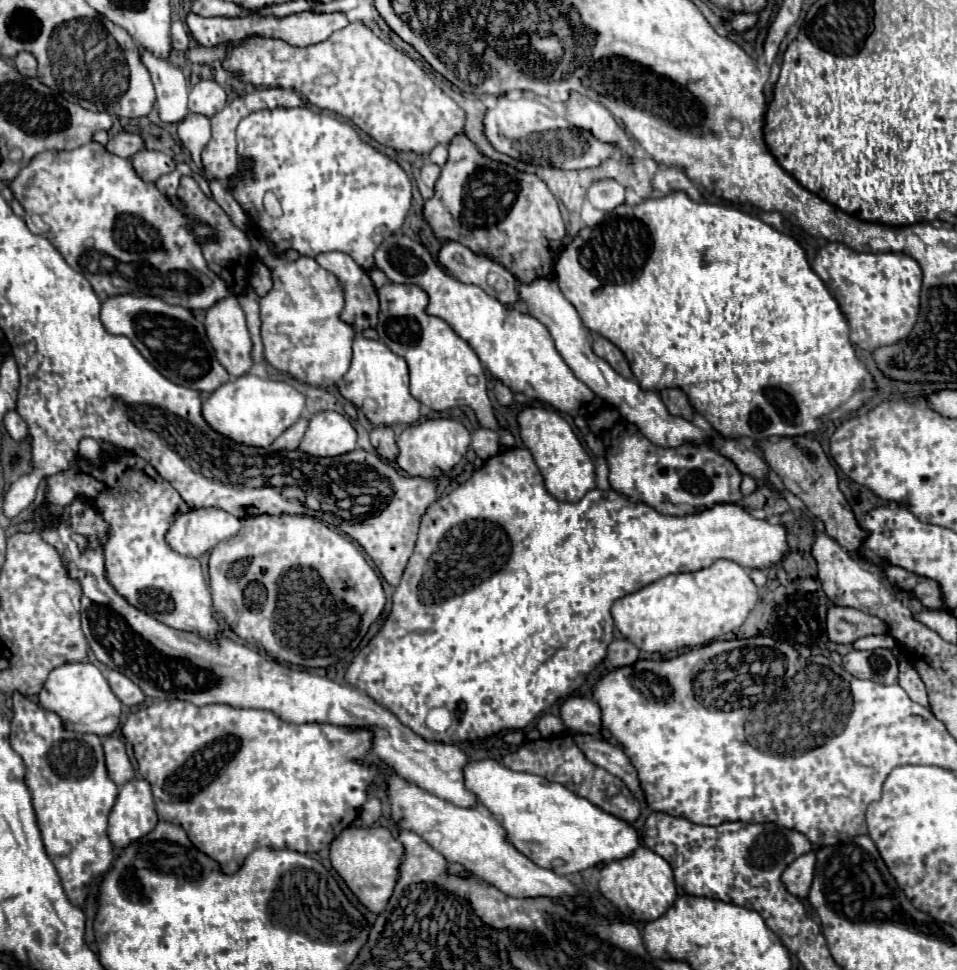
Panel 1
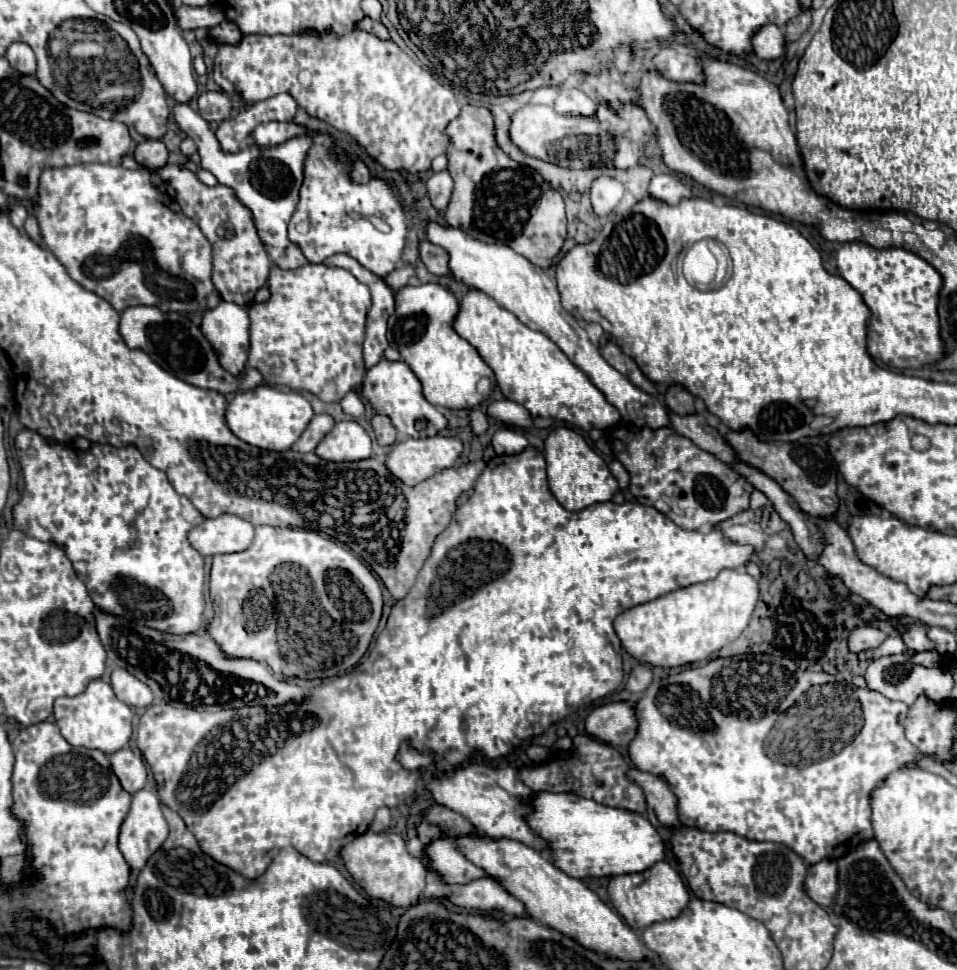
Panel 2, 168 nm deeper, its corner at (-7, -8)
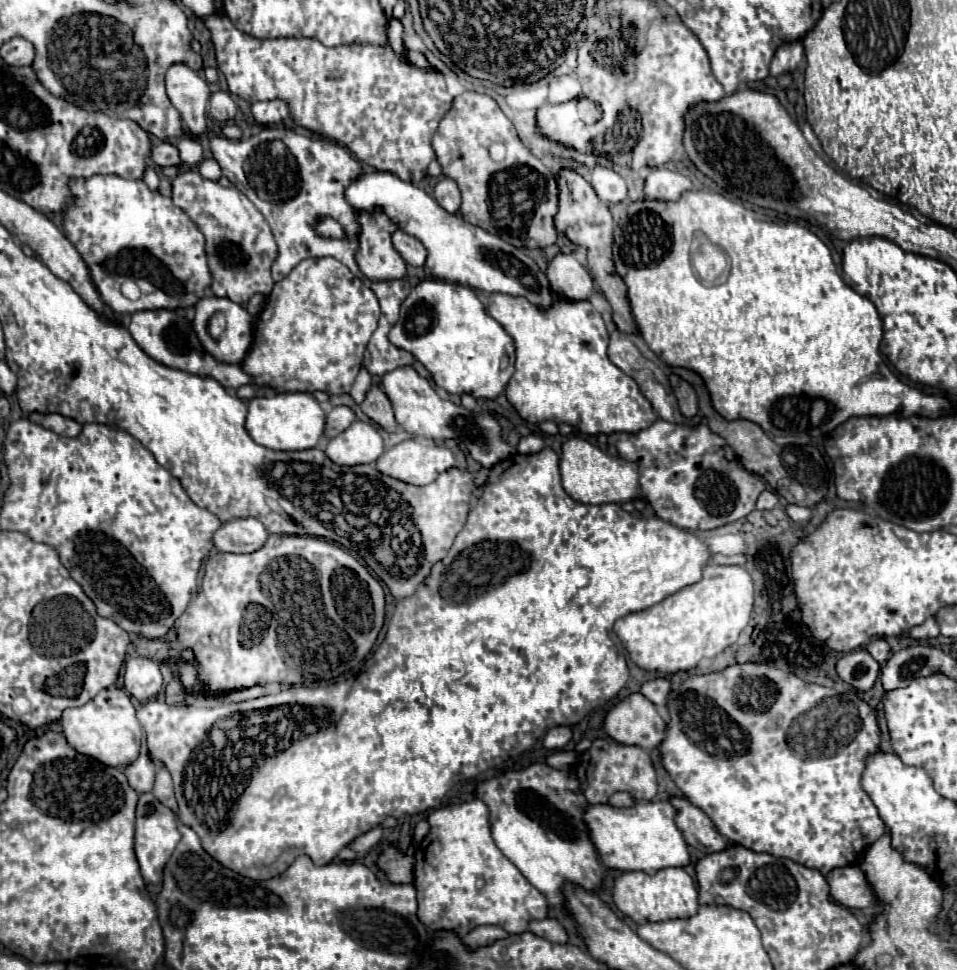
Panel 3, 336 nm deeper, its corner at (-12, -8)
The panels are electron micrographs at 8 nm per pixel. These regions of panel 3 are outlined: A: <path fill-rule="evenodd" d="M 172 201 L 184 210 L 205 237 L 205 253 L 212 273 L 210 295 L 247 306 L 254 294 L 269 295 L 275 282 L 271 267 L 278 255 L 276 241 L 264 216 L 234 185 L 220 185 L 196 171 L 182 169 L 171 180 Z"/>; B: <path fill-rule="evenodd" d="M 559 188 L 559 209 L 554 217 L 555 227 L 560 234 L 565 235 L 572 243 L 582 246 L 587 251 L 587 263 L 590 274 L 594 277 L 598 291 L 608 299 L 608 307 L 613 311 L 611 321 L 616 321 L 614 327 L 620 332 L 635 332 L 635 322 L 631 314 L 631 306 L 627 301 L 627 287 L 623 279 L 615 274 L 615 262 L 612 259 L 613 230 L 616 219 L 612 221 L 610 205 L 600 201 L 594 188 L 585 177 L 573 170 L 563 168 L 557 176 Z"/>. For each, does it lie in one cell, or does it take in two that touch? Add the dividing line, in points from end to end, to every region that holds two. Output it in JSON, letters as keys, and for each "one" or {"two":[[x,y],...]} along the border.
{"A":"one","B":"one"}

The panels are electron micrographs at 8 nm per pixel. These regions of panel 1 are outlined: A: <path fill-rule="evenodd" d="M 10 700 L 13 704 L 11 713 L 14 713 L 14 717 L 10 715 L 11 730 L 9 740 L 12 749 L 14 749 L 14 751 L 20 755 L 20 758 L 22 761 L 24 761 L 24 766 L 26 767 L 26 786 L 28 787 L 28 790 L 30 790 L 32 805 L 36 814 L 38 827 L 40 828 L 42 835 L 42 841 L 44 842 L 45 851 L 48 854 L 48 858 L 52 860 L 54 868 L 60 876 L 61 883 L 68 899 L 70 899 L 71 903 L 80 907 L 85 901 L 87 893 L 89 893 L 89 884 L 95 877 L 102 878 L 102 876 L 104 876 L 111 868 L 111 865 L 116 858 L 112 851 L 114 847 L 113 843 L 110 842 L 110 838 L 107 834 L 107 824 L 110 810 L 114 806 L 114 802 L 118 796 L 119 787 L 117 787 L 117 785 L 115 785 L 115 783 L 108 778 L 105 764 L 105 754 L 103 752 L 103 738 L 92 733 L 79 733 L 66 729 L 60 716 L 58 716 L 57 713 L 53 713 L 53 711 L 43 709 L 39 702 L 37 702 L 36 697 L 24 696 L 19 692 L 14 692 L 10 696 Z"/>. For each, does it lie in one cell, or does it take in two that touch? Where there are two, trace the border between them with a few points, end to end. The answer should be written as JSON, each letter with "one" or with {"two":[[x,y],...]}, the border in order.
{"A":"one"}

